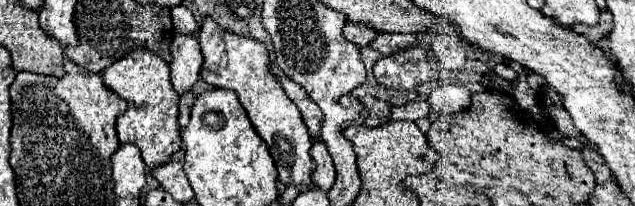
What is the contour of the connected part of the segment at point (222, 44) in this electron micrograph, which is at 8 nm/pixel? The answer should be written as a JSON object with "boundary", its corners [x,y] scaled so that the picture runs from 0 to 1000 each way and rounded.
{"boundary":[[[324,97],[318,117],[312,155],[312,204],[321,262],[318,379],[334,417],[369,437],[375,456],[375,485],[391,544],[397,612],[425,718],[425,748],[438,816],[438,883],[444,883],[447,903],[469,903],[472,922],[488,922],[494,903],[491,835],[498,816],[488,757],[491,670],[466,505],[460,505],[454,466],[447,466],[447,437],[425,359],[419,223],[397,184],[350,155],[350,136],[340,136],[334,97]]]}

